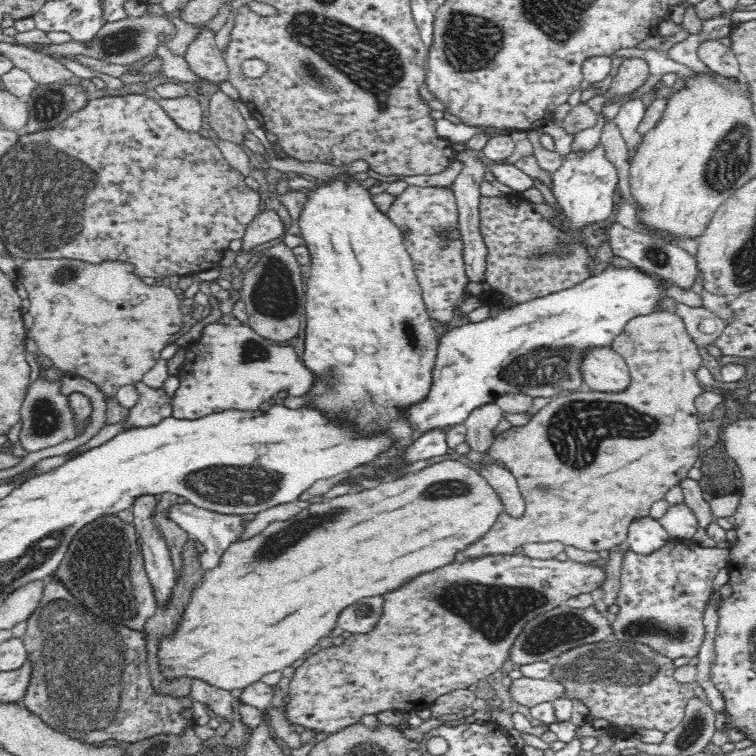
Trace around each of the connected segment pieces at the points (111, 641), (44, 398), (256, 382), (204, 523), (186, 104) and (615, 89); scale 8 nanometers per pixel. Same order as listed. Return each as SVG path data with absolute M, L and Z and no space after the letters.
M102 516L94 522L90 522L84 526L70 542L68 550L58 566L58 570L45 579L43 587L43 595L40 599L38 608L27 618L27 630L22 640L27 650L27 658L32 663L32 676L30 684L23 694L21 702L30 709L30 711L40 715L46 723L52 725L58 731L66 733L68 736L86 741L87 743L100 743L106 740L124 740L128 742L136 742L143 738L148 738L153 734L160 733L181 733L185 727L185 718L181 712L190 707L193 699L190 696L184 698L174 698L167 694L158 694L158 686L150 682L150 676L146 674L146 641L144 635L140 632L146 621L154 616L158 601L154 595L154 587L152 581L148 577L143 561L143 554L140 552L141 547L138 546L137 530L133 524L127 524L121 519L114 516Z
M27 337L22 343L25 347L26 353L32 355L38 365L38 377L33 383L29 385L27 394L20 407L20 432L18 432L18 439L20 446L26 452L36 452L48 448L48 446L56 446L65 440L72 440L80 437L91 424L91 420L86 418L86 422L79 428L77 424L77 416L75 416L72 407L70 407L69 396L62 394L62 379L63 377L56 377L56 380L51 380L50 377L45 376L49 370L43 362L39 362L39 348L34 339Z
M211 323L203 329L203 335L185 350L185 362L178 375L180 386L173 395L173 418L200 418L222 408L256 410L262 402L272 398L276 392L286 390L292 396L308 394L316 384L316 374L308 370L304 360L298 356L296 346L278 344L270 338L260 336L248 324L230 326Z
M191 503L174 506L169 517L204 546L204 555L200 556L203 569L217 565L224 549L240 540L249 522L246 515L220 514Z
M186 94L176 98L161 98L158 102L184 130L200 130L205 114L202 111L202 104L194 96Z
M630 57L621 64L615 73L616 75L611 78L610 86L605 90L605 94L600 93L587 100L588 105L594 109L597 115L602 114L602 110L612 104L614 98L630 94L636 88L640 88L648 76L649 66L641 58Z

